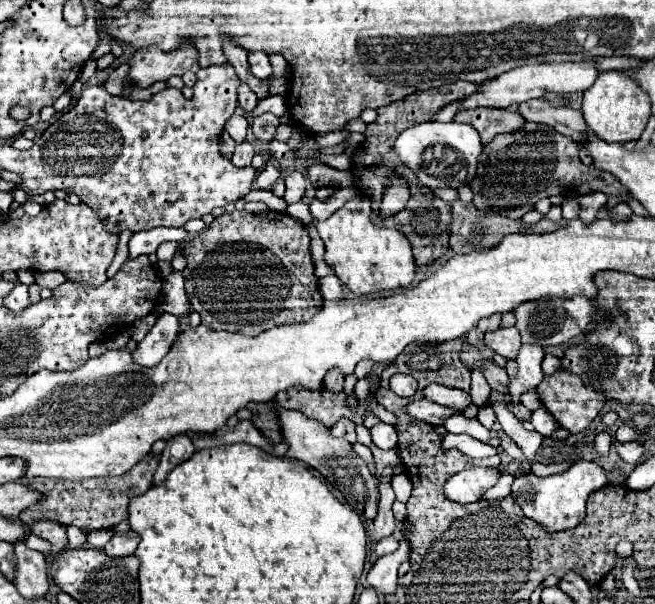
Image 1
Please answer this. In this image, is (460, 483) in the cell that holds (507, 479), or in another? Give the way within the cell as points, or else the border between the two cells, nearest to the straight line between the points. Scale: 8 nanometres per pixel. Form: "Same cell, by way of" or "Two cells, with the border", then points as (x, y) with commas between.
Two cells, with the border (483, 499), (485, 492), (489, 488), (492, 488), (499, 481), (499, 478), (502, 476), (502, 473), (504, 471)

